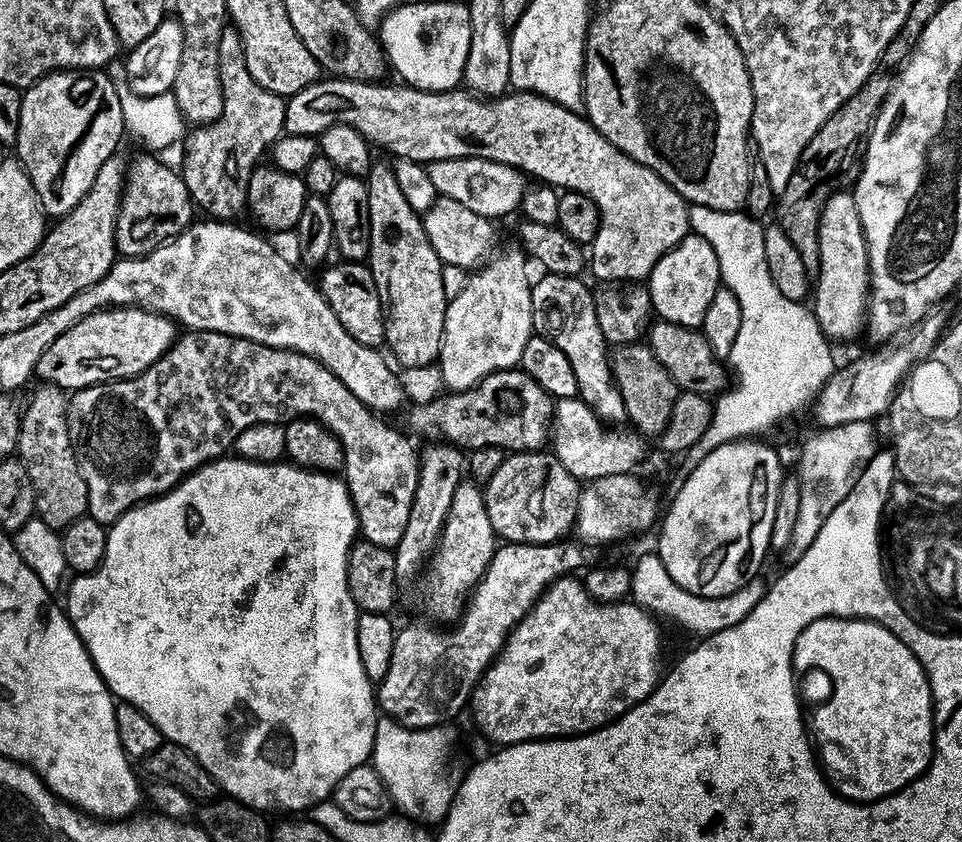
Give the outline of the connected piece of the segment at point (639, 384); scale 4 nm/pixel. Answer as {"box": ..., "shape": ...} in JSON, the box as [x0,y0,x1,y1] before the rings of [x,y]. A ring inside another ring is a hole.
{"box":[610,342,678,437],"shape":[[[644,342],[613,347],[610,359],[616,389],[622,394],[622,402],[626,406],[627,423],[639,432],[641,437],[659,437],[670,418],[670,410],[678,395],[674,378],[670,378],[670,374],[666,374],[662,362],[658,362],[656,355]]]}

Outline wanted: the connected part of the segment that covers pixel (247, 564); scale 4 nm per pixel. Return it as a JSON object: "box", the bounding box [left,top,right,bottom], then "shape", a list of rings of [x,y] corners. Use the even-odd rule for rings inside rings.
{"box":[66,454,378,814],"shape":[[[235,454],[225,455],[218,460],[209,460],[207,464],[189,472],[180,483],[172,487],[162,496],[154,496],[143,504],[135,504],[126,514],[122,514],[115,522],[114,531],[106,542],[106,554],[102,562],[93,572],[86,572],[75,577],[72,585],[69,583],[68,604],[66,611],[68,621],[74,626],[78,638],[86,646],[98,674],[103,678],[104,684],[117,701],[134,706],[158,726],[158,730],[170,744],[182,746],[198,762],[202,762],[204,769],[210,773],[219,784],[221,793],[235,798],[240,803],[255,808],[257,812],[271,814],[271,812],[284,812],[280,814],[304,814],[313,808],[315,804],[325,803],[335,793],[338,782],[354,770],[354,766],[362,766],[372,759],[372,747],[374,746],[374,734],[376,733],[376,721],[378,719],[378,700],[374,695],[373,681],[369,680],[366,670],[362,670],[362,658],[358,658],[358,634],[356,633],[356,617],[358,609],[354,598],[350,594],[350,586],[347,585],[348,553],[358,536],[356,522],[357,505],[352,495],[348,493],[348,485],[339,475],[329,474],[323,470],[301,468],[300,465],[291,462],[277,462],[274,464],[259,464],[256,460],[241,460]]]}

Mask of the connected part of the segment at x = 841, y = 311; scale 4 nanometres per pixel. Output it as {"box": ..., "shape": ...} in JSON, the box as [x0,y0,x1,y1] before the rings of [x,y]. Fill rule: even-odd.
{"box":[814,191,870,341],"shape":[[[833,191],[820,210],[818,226],[818,265],[820,273],[814,276],[814,311],[820,329],[829,341],[852,340],[866,326],[870,299],[868,279],[868,247],[858,218],[858,206],[852,201],[851,191]]]}

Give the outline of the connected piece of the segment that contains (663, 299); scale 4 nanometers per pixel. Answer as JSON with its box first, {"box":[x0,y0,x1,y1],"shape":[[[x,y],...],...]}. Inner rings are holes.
{"box":[646,236,722,329],"shape":[[[685,236],[683,242],[675,244],[662,258],[658,258],[654,270],[648,275],[646,287],[652,299],[653,313],[659,319],[669,320],[683,328],[699,329],[706,318],[706,310],[710,310],[710,298],[714,298],[714,294],[722,287],[718,254],[714,254],[714,246],[710,246],[710,242],[701,236]]]}

